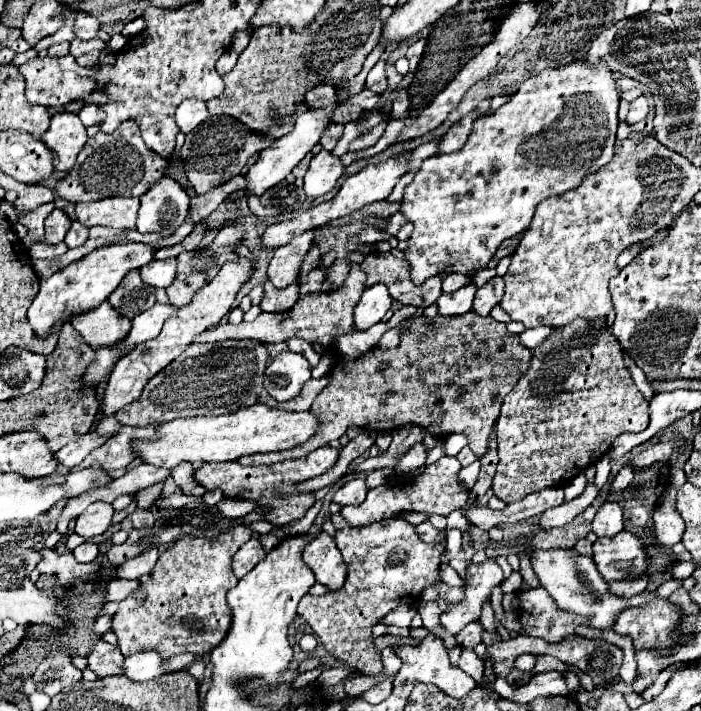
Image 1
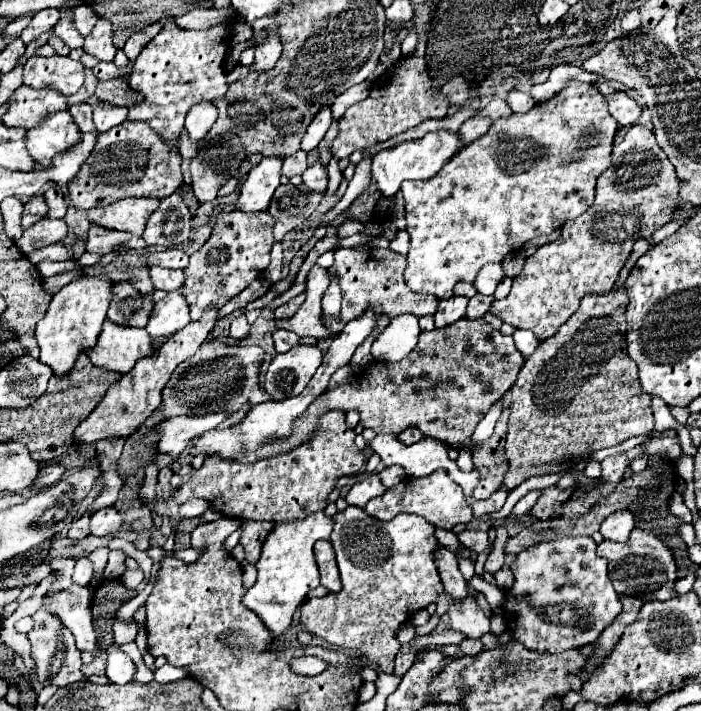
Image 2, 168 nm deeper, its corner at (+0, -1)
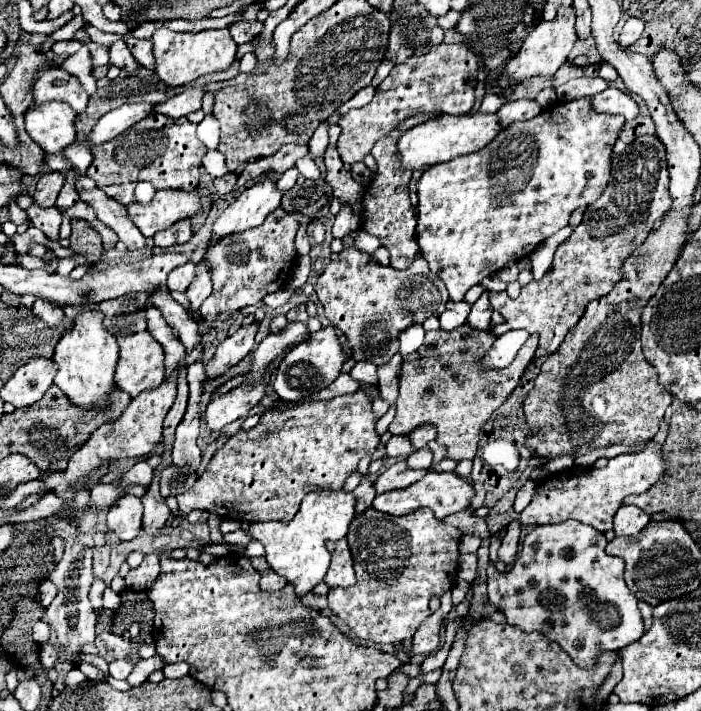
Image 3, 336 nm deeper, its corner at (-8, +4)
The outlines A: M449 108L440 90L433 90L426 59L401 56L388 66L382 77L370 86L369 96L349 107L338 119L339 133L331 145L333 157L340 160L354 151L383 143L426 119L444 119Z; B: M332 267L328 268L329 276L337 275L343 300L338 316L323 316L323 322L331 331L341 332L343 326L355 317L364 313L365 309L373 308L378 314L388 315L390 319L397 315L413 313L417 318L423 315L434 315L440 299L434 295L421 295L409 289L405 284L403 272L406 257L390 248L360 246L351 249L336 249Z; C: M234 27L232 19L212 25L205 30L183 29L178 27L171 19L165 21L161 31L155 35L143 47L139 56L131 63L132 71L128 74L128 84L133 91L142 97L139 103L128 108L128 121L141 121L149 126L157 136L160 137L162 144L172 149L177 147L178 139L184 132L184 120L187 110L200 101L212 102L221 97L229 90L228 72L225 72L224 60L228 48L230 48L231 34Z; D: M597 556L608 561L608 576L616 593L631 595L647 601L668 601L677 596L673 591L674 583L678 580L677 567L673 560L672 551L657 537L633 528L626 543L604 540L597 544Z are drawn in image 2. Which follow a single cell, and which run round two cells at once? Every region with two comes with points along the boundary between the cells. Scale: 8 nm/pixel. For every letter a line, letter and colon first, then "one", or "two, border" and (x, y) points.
A: one
B: one
C: one
D: one

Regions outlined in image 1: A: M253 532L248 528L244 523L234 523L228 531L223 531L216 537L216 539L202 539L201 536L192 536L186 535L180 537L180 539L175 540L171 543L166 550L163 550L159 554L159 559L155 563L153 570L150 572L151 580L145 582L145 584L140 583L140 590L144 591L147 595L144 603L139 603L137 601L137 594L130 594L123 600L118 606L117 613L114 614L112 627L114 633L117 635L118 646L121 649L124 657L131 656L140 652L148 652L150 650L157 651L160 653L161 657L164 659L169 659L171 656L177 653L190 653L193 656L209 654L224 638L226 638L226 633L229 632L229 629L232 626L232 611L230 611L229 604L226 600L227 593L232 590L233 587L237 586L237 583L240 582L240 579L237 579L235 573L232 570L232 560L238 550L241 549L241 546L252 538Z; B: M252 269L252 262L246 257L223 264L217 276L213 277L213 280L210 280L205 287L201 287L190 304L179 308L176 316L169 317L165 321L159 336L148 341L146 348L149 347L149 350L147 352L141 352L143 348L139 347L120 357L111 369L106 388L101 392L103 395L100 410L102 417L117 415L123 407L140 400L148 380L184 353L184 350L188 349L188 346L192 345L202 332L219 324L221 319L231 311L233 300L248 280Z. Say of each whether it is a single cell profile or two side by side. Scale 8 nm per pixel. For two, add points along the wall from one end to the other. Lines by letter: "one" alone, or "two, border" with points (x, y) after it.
A: one
B: one

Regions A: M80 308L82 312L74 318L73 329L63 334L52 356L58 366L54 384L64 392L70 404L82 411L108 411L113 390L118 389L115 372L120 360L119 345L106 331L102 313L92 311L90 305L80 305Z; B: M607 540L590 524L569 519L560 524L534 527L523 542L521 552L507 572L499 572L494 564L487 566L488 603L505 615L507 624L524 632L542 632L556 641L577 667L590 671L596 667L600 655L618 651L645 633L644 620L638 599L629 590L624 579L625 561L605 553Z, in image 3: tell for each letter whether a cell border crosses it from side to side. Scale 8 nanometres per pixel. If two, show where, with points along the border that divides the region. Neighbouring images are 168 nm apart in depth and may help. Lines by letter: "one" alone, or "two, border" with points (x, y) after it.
A: one
B: one

